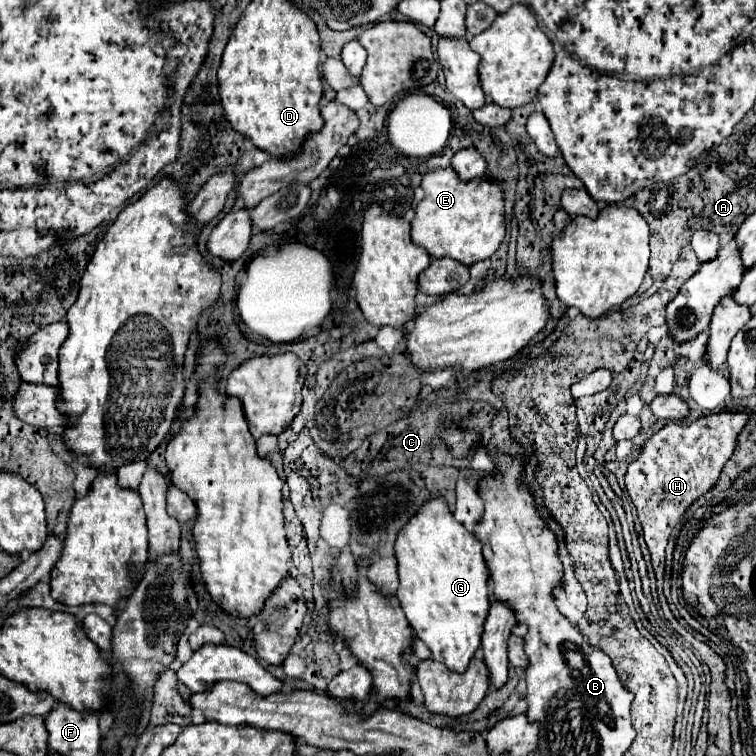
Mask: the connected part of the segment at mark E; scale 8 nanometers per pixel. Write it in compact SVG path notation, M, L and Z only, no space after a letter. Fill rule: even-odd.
M453 167L429 171L421 183L425 197L415 207L411 221L411 239L425 247L431 257L451 257L465 265L489 259L505 237L505 207L503 191L489 177L463 181Z

